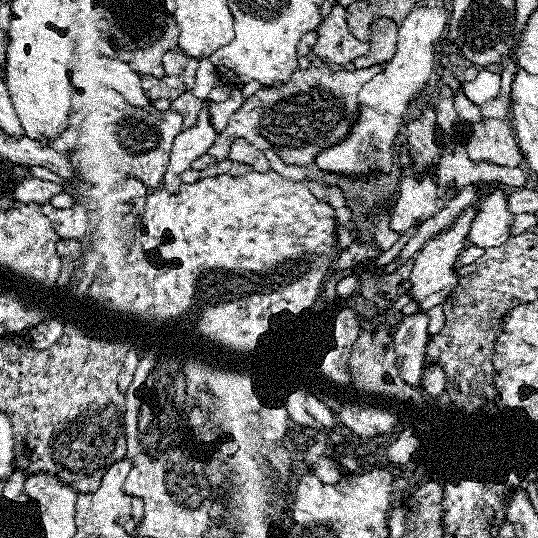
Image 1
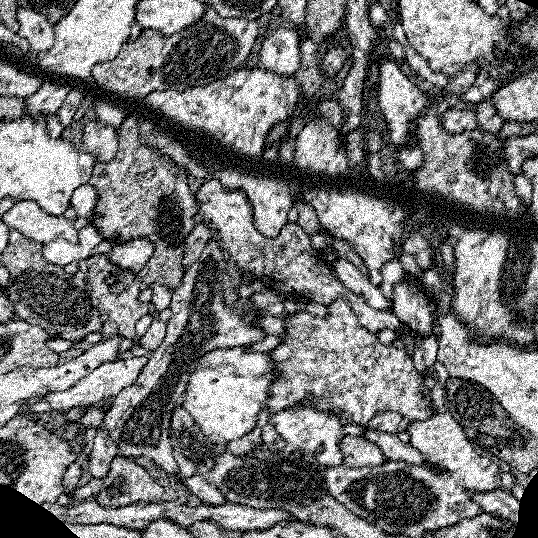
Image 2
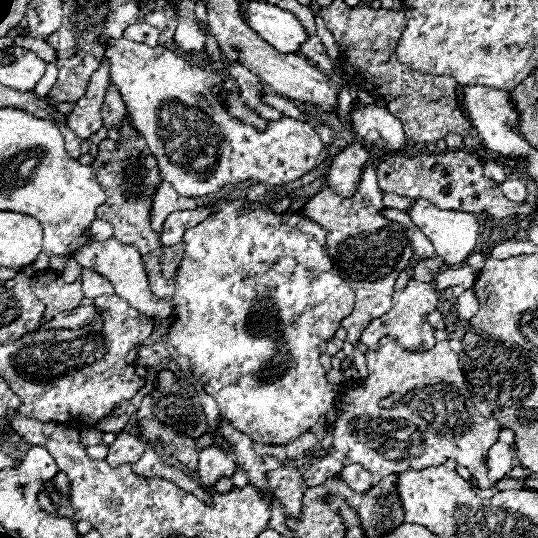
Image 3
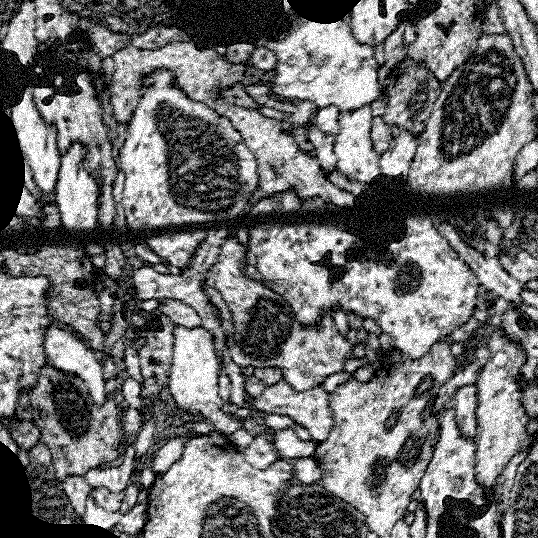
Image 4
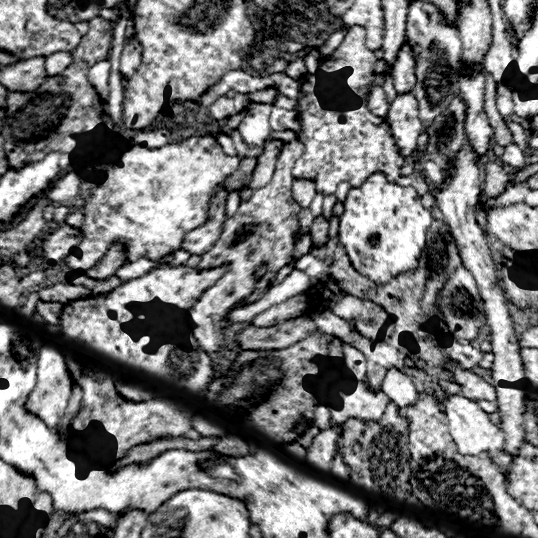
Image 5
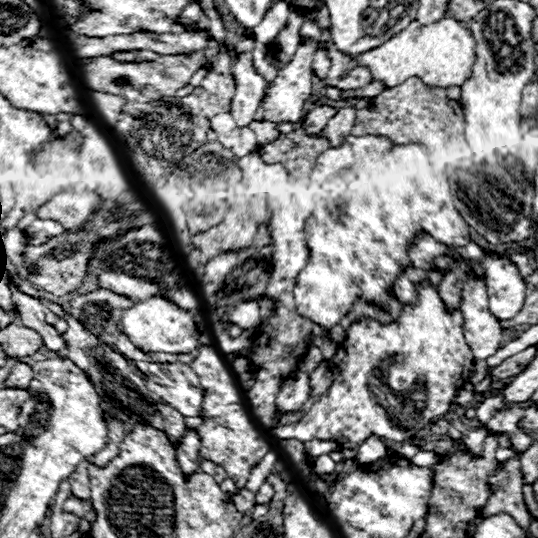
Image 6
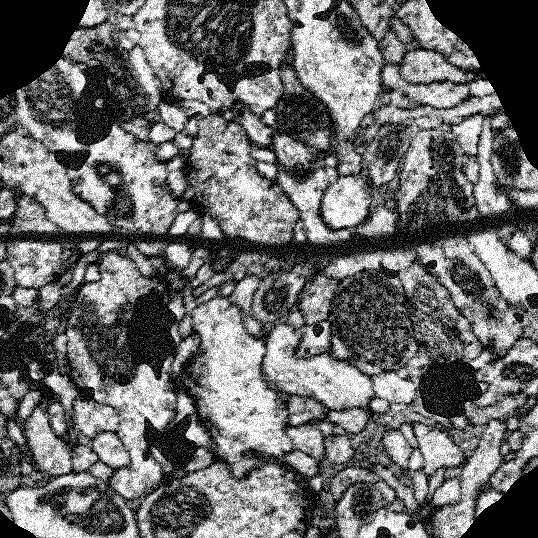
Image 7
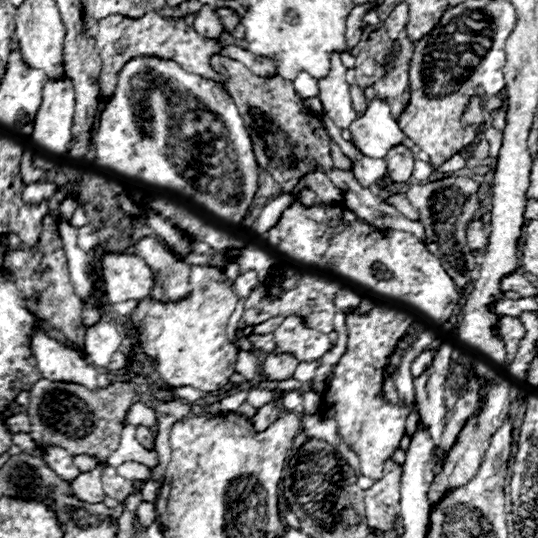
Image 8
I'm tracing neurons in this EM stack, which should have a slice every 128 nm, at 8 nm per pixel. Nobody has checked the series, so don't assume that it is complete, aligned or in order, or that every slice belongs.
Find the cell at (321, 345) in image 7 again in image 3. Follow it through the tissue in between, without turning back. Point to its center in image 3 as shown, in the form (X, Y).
(82, 315)

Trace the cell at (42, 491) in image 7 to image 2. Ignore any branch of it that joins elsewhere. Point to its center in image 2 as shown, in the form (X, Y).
(15, 158)

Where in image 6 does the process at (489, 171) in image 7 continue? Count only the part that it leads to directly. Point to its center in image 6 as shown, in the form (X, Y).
(74, 212)

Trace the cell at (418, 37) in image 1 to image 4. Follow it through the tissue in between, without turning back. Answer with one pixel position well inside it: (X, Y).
(182, 182)

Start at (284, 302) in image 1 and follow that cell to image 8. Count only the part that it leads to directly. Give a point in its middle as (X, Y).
(398, 287)

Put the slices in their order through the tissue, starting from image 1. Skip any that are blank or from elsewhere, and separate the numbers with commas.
1, 3, 4, 8, 5, 2, 6, 7

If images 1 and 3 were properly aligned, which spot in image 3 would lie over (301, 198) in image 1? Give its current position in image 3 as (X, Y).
(210, 204)

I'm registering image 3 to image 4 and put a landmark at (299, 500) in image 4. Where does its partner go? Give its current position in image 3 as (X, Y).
(484, 353)

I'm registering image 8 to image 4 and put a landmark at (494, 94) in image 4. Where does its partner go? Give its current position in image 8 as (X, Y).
(461, 52)

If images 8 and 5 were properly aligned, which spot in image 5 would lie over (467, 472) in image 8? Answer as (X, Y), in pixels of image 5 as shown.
(454, 26)

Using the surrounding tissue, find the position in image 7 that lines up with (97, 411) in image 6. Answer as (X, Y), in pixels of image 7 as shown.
(310, 71)

